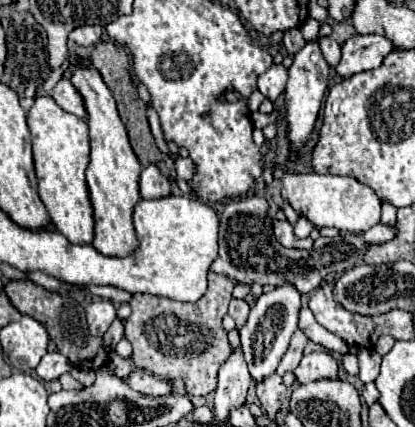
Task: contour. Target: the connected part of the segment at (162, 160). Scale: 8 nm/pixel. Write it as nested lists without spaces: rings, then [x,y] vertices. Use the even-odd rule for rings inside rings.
[[[102,41],[102,43],[98,43],[98,45],[94,47],[94,51],[92,51],[92,55],[90,55],[90,61],[92,61],[92,65],[102,73],[104,83],[106,83],[106,85],[110,87],[110,91],[114,93],[114,99],[116,99],[116,103],[118,103],[120,119],[122,119],[122,123],[124,123],[126,129],[128,129],[130,145],[132,145],[136,157],[140,159],[142,167],[154,163],[154,165],[158,165],[158,169],[160,169],[168,179],[174,181],[174,179],[176,179],[174,161],[170,159],[170,155],[162,153],[162,151],[156,147],[156,143],[154,143],[154,137],[152,137],[150,127],[148,127],[146,113],[142,113],[142,107],[144,107],[144,105],[142,105],[142,99],[138,97],[136,87],[134,87],[134,83],[132,83],[132,79],[130,79],[130,71],[128,71],[130,65],[128,65],[128,55],[126,55],[124,47],[118,47],[118,45],[112,43],[112,41]]]

